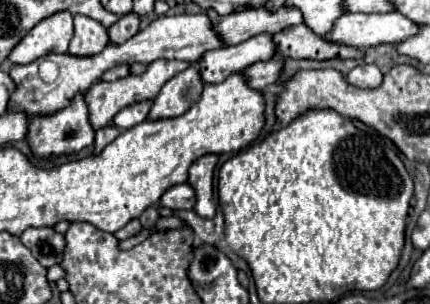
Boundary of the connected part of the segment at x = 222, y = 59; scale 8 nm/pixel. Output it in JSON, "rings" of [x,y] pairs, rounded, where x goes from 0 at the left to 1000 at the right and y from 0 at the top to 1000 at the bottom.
{"rings":[[[598,112],[551,151],[519,164],[486,164],[463,204],[472,270],[519,270],[528,250],[570,230],[602,197],[630,197],[644,178],[644,151],[630,112]]]}

